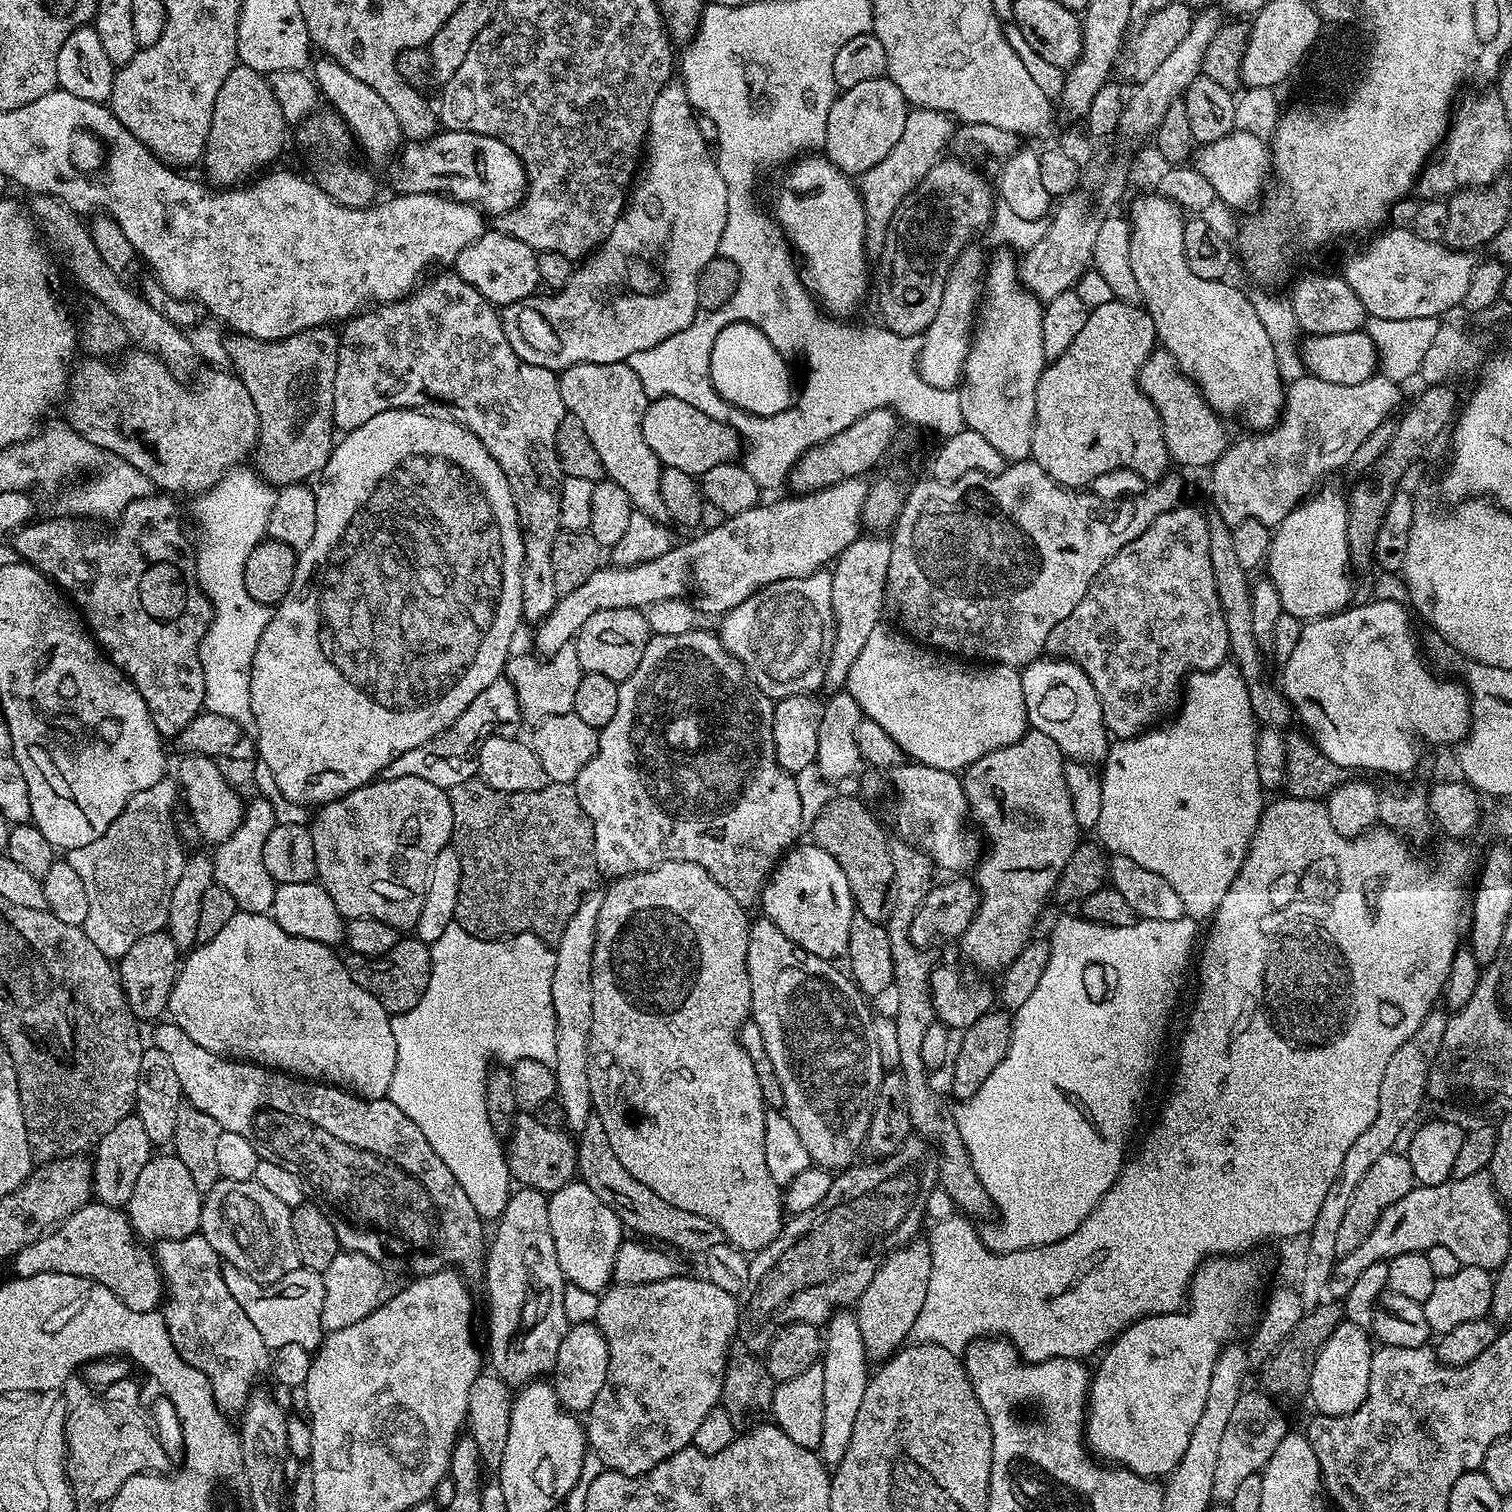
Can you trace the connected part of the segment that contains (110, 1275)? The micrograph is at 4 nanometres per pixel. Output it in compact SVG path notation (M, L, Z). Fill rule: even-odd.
M89 1202L38 1237L30 1246L17 1252L11 1264L16 1276L53 1272L96 1280L130 1310L155 1312L166 1296L164 1277L160 1274L155 1255L143 1247L147 1248L138 1242L136 1233L132 1231L127 1211L99 1202Z

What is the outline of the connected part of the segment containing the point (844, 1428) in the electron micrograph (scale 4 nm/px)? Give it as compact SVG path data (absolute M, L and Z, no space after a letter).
M855 1311L833 1312L832 1319L826 1325L826 1339L822 1344L822 1442L818 1449L819 1459L829 1469L834 1470L842 1462L846 1446L850 1446L854 1421L858 1418L870 1379L868 1364L870 1357L864 1349L862 1330L858 1330Z

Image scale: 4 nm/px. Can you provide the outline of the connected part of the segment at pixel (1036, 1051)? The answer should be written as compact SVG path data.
M1079 914L1064 916L1056 924L1050 935L1048 945L1048 961L1046 970L1042 970L1042 978L1038 978L1038 986L1026 998L1021 1008L1015 1009L1012 1022L1012 1041L1008 1052L998 1062L994 1074L982 1082L978 1094L974 1094L963 1105L964 1108L956 1116L956 1124L960 1127L962 1142L966 1142L966 1150L974 1162L974 1170L986 1190L990 1194L995 1211L1000 1212L1001 1224L993 1228L983 1229L984 1245L992 1252L1017 1252L1023 1248L1041 1248L1044 1244L1055 1246L1064 1240L1098 1206L1098 1202L1114 1186L1120 1176L1120 1170L1126 1163L1124 1151L1128 1148L1128 1139L1132 1136L1132 1127L1136 1124L1136 1111L1140 1108L1140 1099L1144 1096L1144 1087L1148 1084L1148 1075L1156 1064L1156 1051L1164 1040L1164 1031L1168 1028L1168 1015L1176 1004L1176 995L1180 992L1180 983L1184 980L1184 971L1188 968L1188 959L1192 956L1192 947L1196 944L1197 921L1185 914L1177 920L1142 920L1137 919L1134 926L1106 926L1086 920Z

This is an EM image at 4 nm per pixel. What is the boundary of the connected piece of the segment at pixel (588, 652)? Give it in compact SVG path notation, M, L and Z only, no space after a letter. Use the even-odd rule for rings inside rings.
M614 608L590 614L590 618L582 622L574 641L581 669L584 672L606 674L606 678L617 682L630 678L630 674L638 670L642 654L646 654L650 629L644 615L645 613L638 608Z

